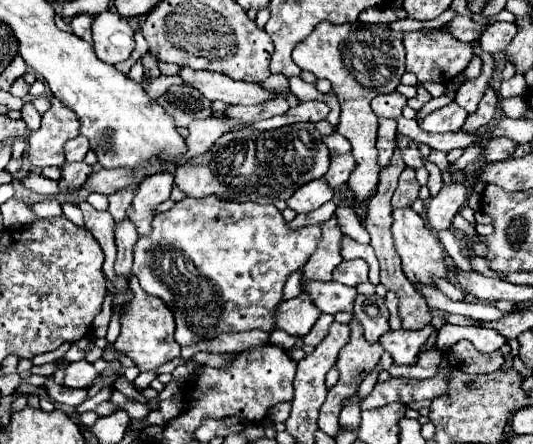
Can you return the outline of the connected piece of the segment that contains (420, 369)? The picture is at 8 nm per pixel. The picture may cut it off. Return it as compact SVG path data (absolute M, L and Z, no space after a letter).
M428 349L428 351L420 353L420 357L414 365L392 363L388 373L392 377L420 377L420 379L426 379L426 377L432 377L436 373L438 363L440 363L440 351L438 349Z

